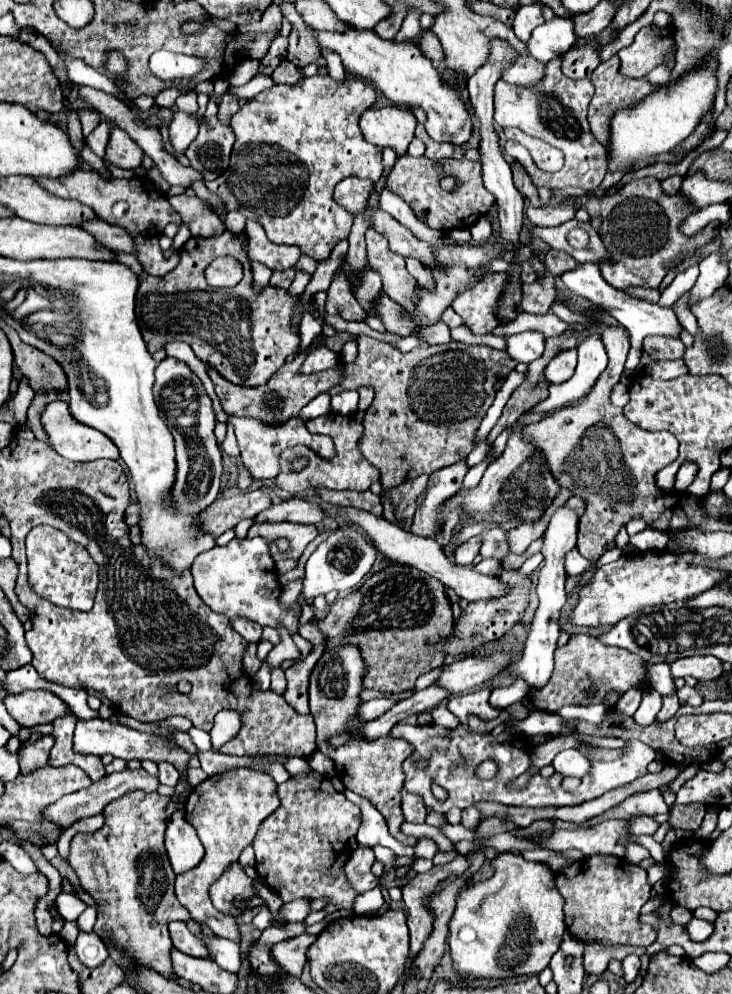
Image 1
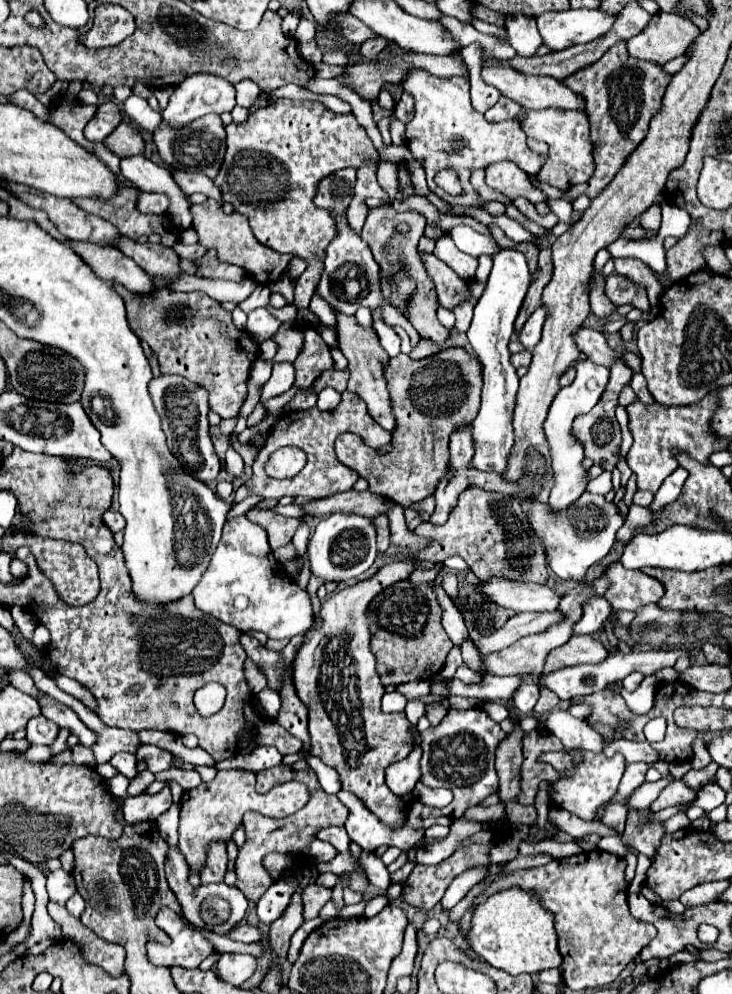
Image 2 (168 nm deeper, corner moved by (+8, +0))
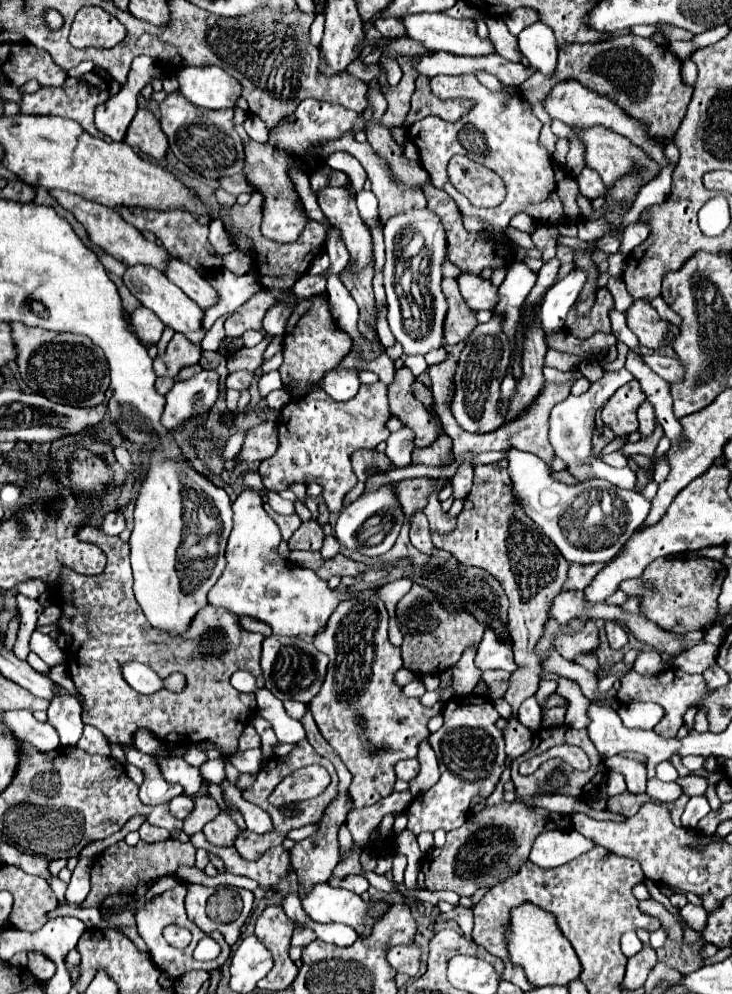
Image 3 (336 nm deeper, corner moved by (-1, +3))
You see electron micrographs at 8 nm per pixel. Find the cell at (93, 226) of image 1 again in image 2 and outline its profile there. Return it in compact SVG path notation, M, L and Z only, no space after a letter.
M119 238L117 240L117 248L133 258L149 276L159 276L163 280L175 280L181 274L179 268L179 256L175 254L175 250L161 246L161 244L139 244L135 240L127 240L127 238Z

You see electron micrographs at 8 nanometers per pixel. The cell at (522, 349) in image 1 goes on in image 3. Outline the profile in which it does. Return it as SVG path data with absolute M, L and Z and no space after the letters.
M570 271L564 279L560 279L544 297L544 303L540 307L540 319L542 329L548 333L558 333L564 329L566 315L570 307L576 303L582 287L586 283L584 271Z

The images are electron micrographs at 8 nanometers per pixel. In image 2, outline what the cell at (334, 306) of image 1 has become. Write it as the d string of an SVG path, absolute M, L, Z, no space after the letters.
M341 312L337 314L337 328L339 328L339 348L349 360L347 368L349 368L351 378L349 378L347 390L353 390L355 394L359 394L365 400L373 420L387 432L393 432L395 416L391 412L391 398L389 398L387 380L385 380L385 366L389 362L387 352L381 348L379 338L373 328L363 328L355 318L349 318L347 314L341 314Z

